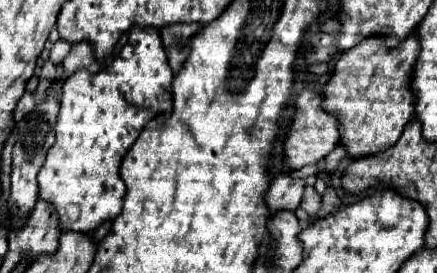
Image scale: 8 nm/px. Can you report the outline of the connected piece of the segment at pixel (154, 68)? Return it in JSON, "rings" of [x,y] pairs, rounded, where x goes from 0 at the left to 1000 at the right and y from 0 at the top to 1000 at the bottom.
{"rings":[[[309,95],[295,125],[291,161],[304,176],[304,190],[277,190],[245,242],[245,256],[231,256],[222,271],[181,256],[144,308],[140,403],[126,454],[126,527],[112,542],[108,586],[85,637],[89,725],[121,755],[135,799],[135,835],[144,850],[213,850],[236,813],[259,806],[277,777],[286,674],[272,645],[272,601],[323,491],[323,476],[336,462],[336,447],[346,447],[359,418],[368,425],[391,410],[396,264],[378,227],[378,183],[368,168],[364,117],[350,103]]]}

